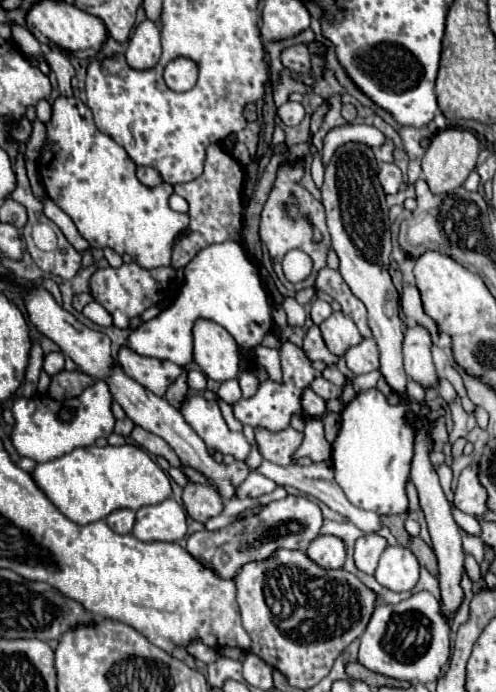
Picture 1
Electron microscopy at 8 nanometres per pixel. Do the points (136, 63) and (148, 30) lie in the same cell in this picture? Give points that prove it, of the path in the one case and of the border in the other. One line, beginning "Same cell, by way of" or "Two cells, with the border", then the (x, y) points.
Same cell, by way of (153, 45)

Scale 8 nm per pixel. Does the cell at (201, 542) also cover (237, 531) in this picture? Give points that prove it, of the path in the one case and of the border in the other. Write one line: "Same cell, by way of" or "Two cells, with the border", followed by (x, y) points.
Same cell, by way of (219, 538)

